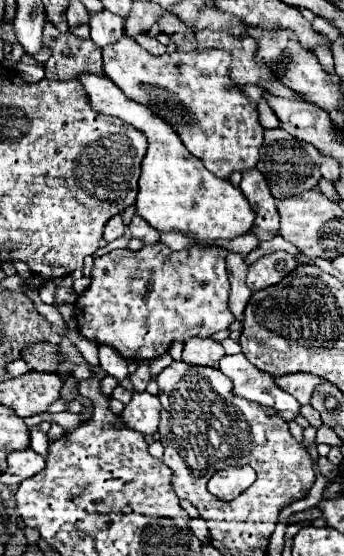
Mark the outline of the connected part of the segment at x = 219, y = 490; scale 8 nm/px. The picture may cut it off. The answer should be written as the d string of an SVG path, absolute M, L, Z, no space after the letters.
M227 467L217 471L209 481L209 492L224 501L231 501L255 481L251 467Z

